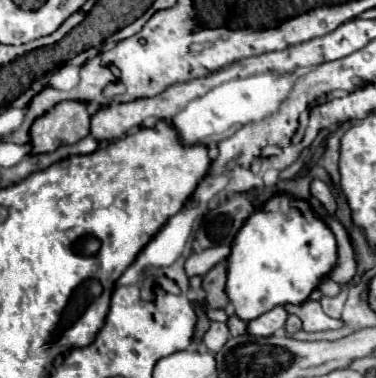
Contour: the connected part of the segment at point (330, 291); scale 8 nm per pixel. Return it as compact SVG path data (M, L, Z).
M326 277L326 279L322 279L322 283L318 285L318 289L320 289L320 293L326 295L326 297L336 297L336 295L342 291L342 285L336 283L336 281L332 281L330 277Z

